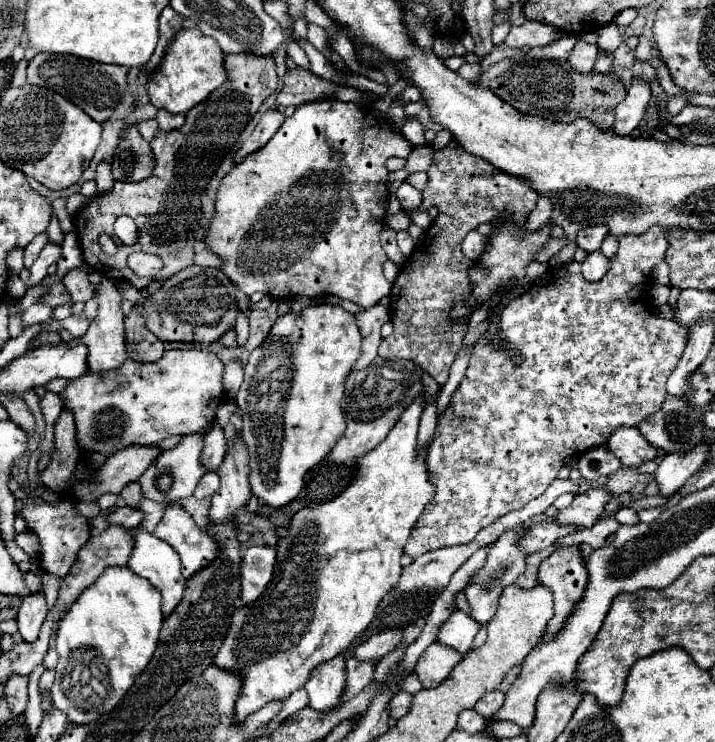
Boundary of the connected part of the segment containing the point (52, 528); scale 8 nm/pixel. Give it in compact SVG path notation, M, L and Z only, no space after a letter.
M62 499L54 505L50 503L34 503L34 501L28 501L22 509L22 517L26 519L26 525L32 533L38 535L40 539L40 565L46 573L54 573L54 575L60 575L64 577L76 555L78 555L78 549L82 545L86 545L86 541L90 539L90 525L88 525L88 519L84 519L82 515L76 513L74 509L74 499Z

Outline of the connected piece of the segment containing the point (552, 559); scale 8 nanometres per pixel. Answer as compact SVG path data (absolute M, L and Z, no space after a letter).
M572 545L572 547L564 547L554 551L546 561L542 561L542 565L538 567L538 583L546 585L548 589L552 589L554 593L554 605L556 605L556 615L552 617L552 621L546 625L546 631L542 633L540 641L552 641L560 629L564 629L568 617L572 615L574 607L578 605L580 597L584 597L586 585L588 585L588 569L580 551L580 545Z

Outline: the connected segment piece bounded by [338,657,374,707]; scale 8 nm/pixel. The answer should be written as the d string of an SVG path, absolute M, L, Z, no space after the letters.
M350 657L350 659L346 659L346 689L344 689L344 693L342 693L342 697L340 697L340 703L338 703L338 707L342 705L342 703L346 703L346 701L350 701L350 697L356 697L370 681L372 681L372 677L374 677L374 665L372 663L364 663L364 661L358 661L356 657Z

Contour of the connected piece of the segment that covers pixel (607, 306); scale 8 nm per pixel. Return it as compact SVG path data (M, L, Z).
M652 227L648 233L644 235L622 235L620 237L620 247L616 251L616 255L610 259L610 271L596 283L590 283L582 277L580 273L580 263L572 261L568 265L562 267L552 267L546 271L544 277L540 277L532 289L516 299L512 299L508 305L502 307L502 311L498 313L496 325L494 325L494 341L490 339L492 331L484 331L478 341L474 343L472 355L470 355L470 365L468 371L460 383L460 387L452 393L450 405L444 409L444 413L438 415L438 425L436 425L436 433L434 439L428 447L426 453L426 465L432 477L432 483L436 487L436 495L434 499L426 505L422 517L416 521L408 543L404 545L404 553L412 559L418 559L424 553L430 553L434 549L440 547L452 547L452 545L462 545L468 543L476 537L476 533L484 527L488 527L490 523L494 523L498 517L514 511L514 509L522 509L528 501L536 499L538 495L542 495L546 491L546 487L556 479L560 467L564 465L566 457L574 457L586 449L604 445L606 437L618 427L618 425L626 425L626 427L636 427L646 415L654 413L660 409L664 397L666 397L666 379L670 377L670 373L674 371L682 349L686 347L688 341L688 329L682 325L674 325L672 319L662 319L660 315L656 315L656 309L650 301L650 287L652 287L652 271L654 267L664 261L664 253L668 249L668 241L666 235Z

